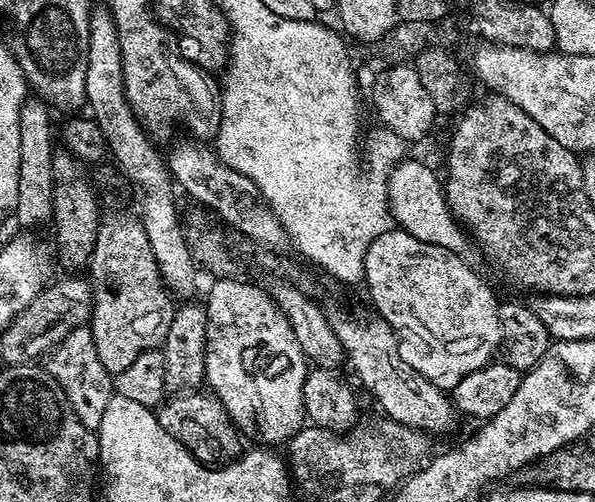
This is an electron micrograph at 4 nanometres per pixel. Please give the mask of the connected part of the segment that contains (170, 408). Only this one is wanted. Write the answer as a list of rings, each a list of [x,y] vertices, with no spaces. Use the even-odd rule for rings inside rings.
[[[204,391],[182,392],[179,395],[169,396],[159,406],[158,416],[168,434],[178,439],[182,447],[189,449],[192,457],[201,465],[223,467],[235,461],[241,452],[241,434],[228,418],[228,413],[218,398],[202,392]]]

